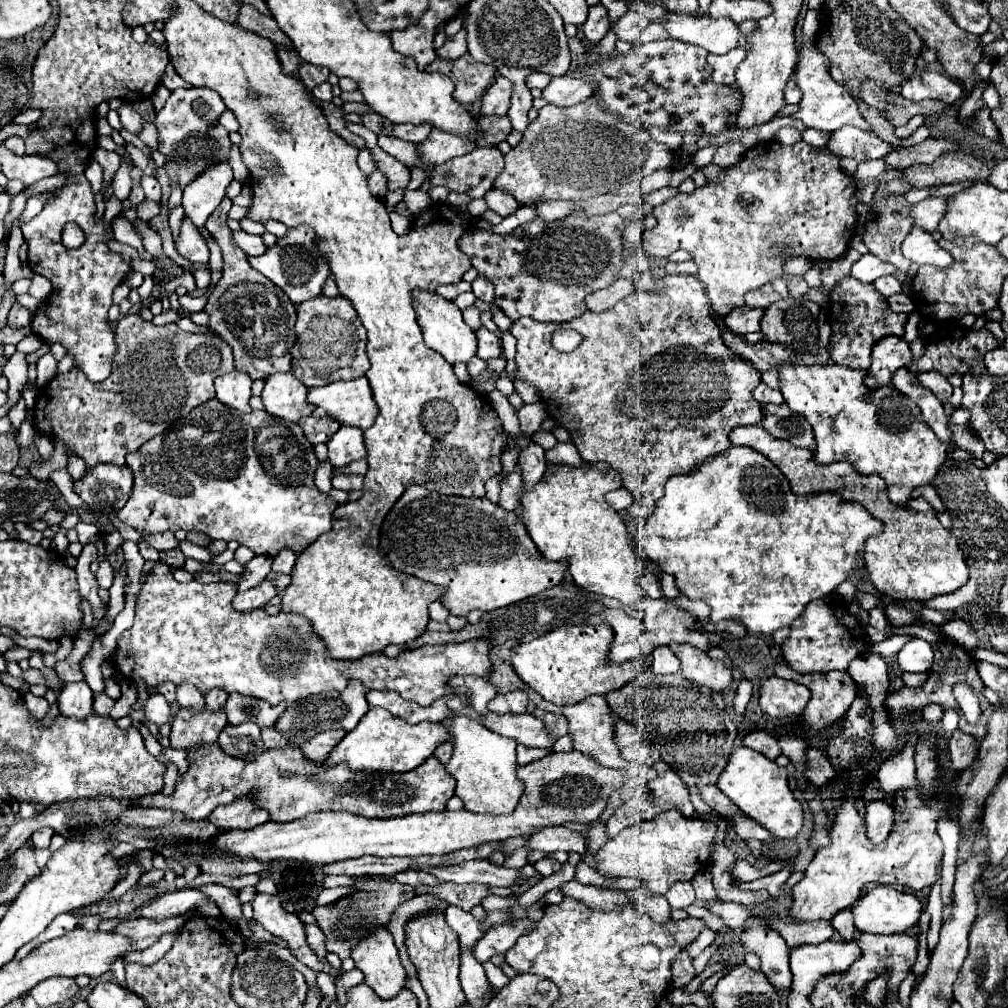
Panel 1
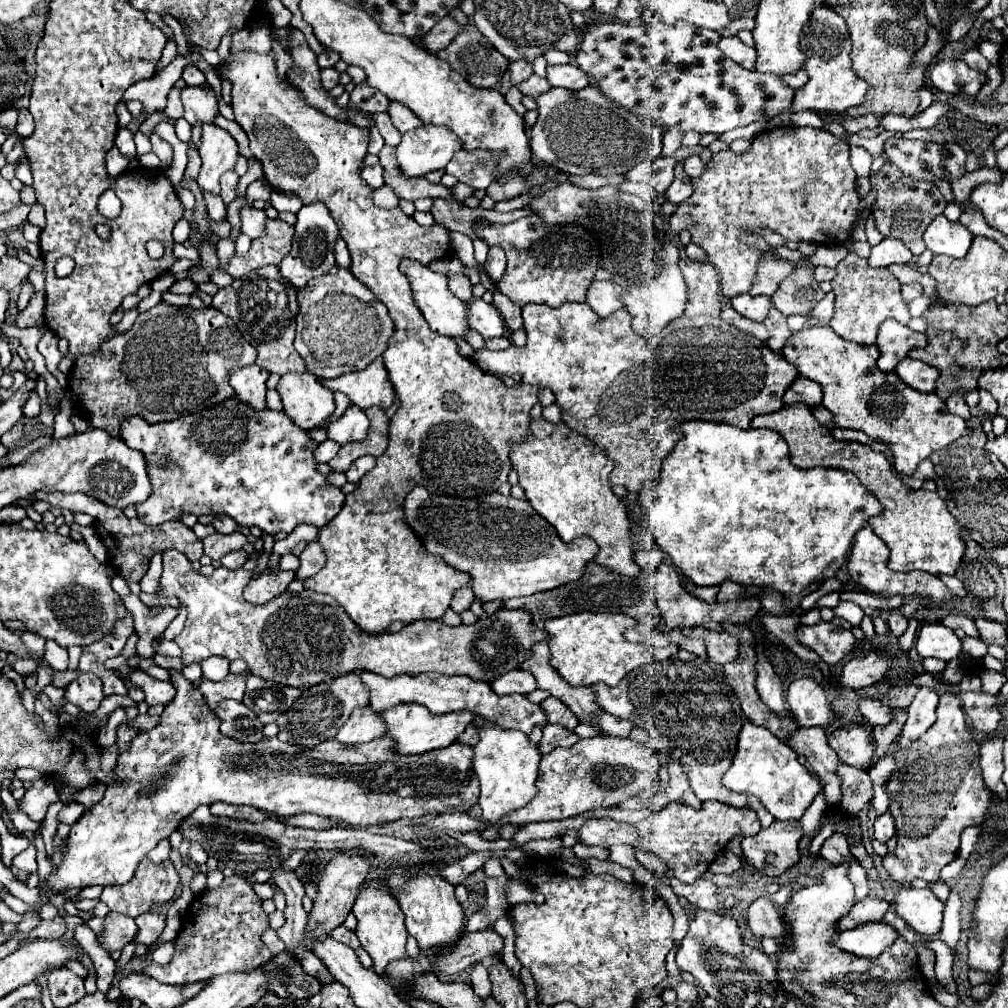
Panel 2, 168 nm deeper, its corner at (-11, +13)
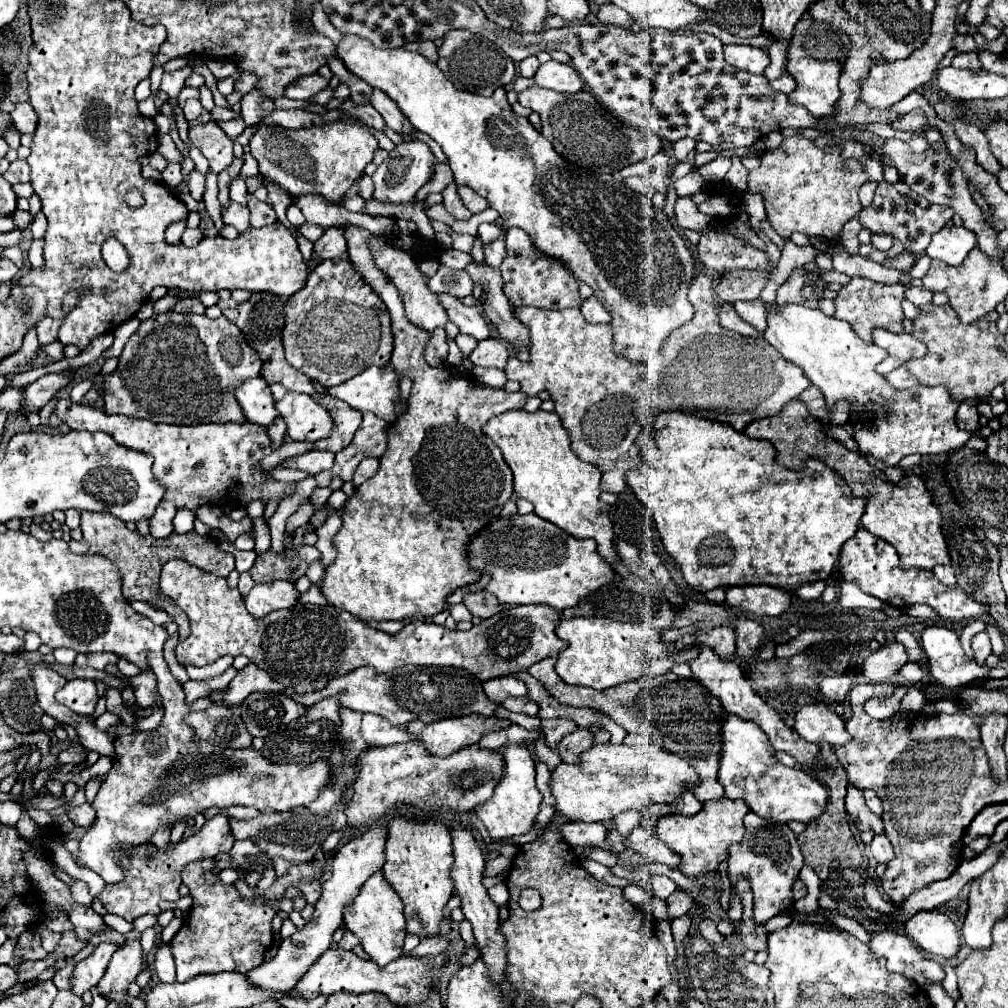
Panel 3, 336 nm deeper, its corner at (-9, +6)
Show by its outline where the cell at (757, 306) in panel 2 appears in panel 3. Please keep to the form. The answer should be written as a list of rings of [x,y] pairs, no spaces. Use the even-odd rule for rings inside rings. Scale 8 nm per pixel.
[[[753,300],[753,302],[735,302],[733,304],[737,314],[749,322],[753,328],[757,328],[759,332],[765,332],[767,328],[767,308],[761,300]]]

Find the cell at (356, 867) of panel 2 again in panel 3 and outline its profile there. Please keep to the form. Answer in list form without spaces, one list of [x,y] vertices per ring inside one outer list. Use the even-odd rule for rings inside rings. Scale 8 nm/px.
[[[381,826],[371,828],[365,834],[359,834],[355,838],[351,838],[349,842],[345,842],[335,854],[333,854],[333,874],[331,878],[323,884],[323,892],[321,898],[315,904],[315,912],[313,918],[301,928],[297,930],[291,938],[285,938],[275,954],[275,958],[263,962],[261,966],[245,972],[247,980],[263,990],[271,990],[277,994],[287,994],[295,988],[295,984],[299,982],[299,978],[311,968],[311,964],[325,952],[331,948],[333,942],[333,932],[343,924],[343,912],[345,908],[355,900],[355,896],[359,894],[361,886],[365,884],[365,880],[369,876],[373,876],[375,872],[379,872],[385,864],[385,856],[383,856],[383,846],[387,840],[387,832]]]

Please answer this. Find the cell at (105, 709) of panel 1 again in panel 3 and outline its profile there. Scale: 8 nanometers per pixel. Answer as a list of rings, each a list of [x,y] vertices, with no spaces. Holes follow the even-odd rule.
[[[105,652],[105,654],[93,654],[93,656],[81,656],[77,654],[75,658],[75,666],[79,668],[95,668],[95,670],[103,670],[107,664],[117,664],[119,656]]]

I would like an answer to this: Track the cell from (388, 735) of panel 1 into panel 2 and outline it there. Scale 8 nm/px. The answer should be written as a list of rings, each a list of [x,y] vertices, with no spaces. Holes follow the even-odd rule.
[[[413,703],[413,705],[391,707],[391,709],[383,711],[381,717],[387,723],[387,735],[397,741],[395,753],[421,755],[421,753],[441,749],[441,747],[447,747],[447,745],[455,743],[457,737],[465,731],[465,727],[469,723],[473,723],[473,719],[477,715],[473,715],[471,711],[455,711],[455,713],[445,713],[445,715],[433,715],[427,707]]]

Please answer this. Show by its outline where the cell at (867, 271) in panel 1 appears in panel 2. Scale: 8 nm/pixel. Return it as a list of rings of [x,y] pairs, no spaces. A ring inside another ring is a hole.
[[[883,239],[879,245],[875,245],[871,249],[869,255],[869,265],[871,267],[889,267],[893,263],[911,263],[913,261],[913,253],[899,243],[897,239]]]

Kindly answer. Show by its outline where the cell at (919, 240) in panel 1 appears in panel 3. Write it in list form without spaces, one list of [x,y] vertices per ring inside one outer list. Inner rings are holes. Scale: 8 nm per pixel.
[[[945,226],[933,234],[931,244],[927,246],[927,256],[943,260],[949,266],[959,266],[975,244],[977,244],[977,238],[967,228]]]

